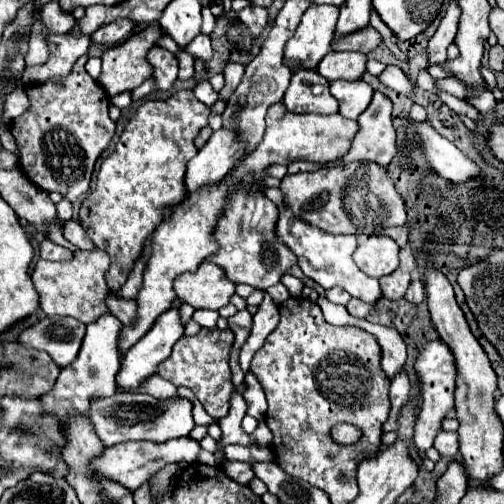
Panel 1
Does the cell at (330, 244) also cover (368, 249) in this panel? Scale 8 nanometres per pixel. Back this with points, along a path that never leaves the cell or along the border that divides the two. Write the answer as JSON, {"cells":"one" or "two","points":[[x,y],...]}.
{"cells":"two","points":[[359,237],[358,247],[355,249],[353,259],[361,271],[364,271],[371,277],[378,278]]}

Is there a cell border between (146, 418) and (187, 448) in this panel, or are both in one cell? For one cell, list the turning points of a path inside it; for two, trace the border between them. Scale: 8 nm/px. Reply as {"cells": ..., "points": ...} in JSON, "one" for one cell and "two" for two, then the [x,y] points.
{"cells":"two","points":[[106,448],[127,441],[152,441],[153,443],[164,443],[165,441],[170,441],[179,437],[189,436]]}

